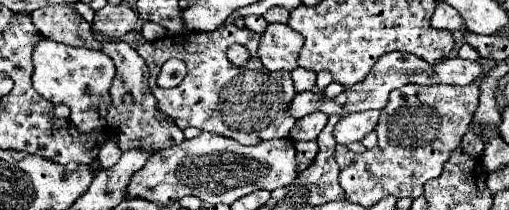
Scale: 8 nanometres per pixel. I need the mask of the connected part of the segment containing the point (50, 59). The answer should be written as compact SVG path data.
M39 35L37 45L33 49L33 87L35 91L49 99L51 103L65 103L71 109L71 123L79 133L89 135L91 131L105 129L107 109L111 105L111 83L115 79L115 63L105 53L87 49L87 47L71 47L57 41L51 41L45 35Z

